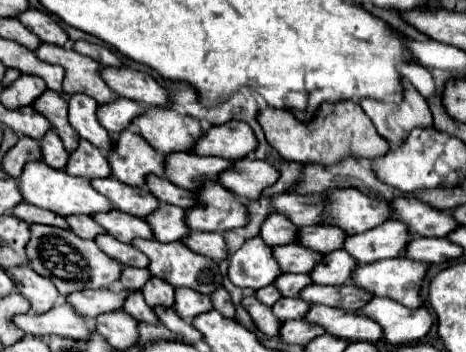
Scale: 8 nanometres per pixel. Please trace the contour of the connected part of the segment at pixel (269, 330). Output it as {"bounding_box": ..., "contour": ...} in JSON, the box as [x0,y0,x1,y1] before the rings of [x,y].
{"bounding_box":[243,296,281,336],"contour":[[[249,296],[243,300],[243,306],[247,308],[247,312],[251,314],[251,318],[255,320],[257,328],[267,334],[267,336],[277,336],[279,328],[281,328],[281,320],[275,318],[273,310],[269,306],[265,306],[263,302],[259,302],[255,296]]]}

